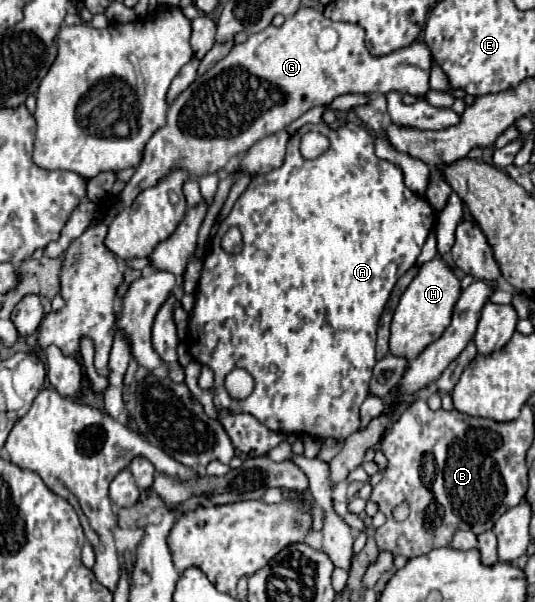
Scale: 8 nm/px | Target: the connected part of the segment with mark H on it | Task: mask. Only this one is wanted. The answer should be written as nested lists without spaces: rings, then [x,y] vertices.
[[[442,257],[424,263],[408,289],[402,293],[390,325],[390,353],[394,357],[416,359],[432,341],[436,341],[452,317],[452,309],[460,297],[460,279],[452,273]]]

